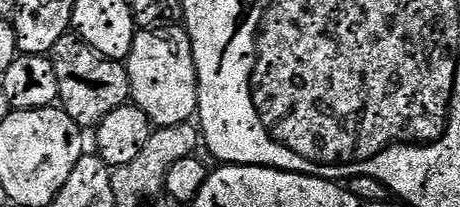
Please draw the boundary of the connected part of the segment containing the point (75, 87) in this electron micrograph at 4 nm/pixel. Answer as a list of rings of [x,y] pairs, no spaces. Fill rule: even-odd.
[[[76,32],[65,33],[63,39],[59,39],[59,43],[55,43],[51,60],[55,73],[59,75],[60,108],[64,109],[67,116],[80,125],[82,130],[92,130],[100,125],[103,119],[107,119],[107,115],[111,115],[111,111],[123,107],[130,100],[128,68],[122,62],[103,55],[103,51],[95,51],[95,47],[91,47],[91,43],[87,43],[82,37],[77,36]]]

